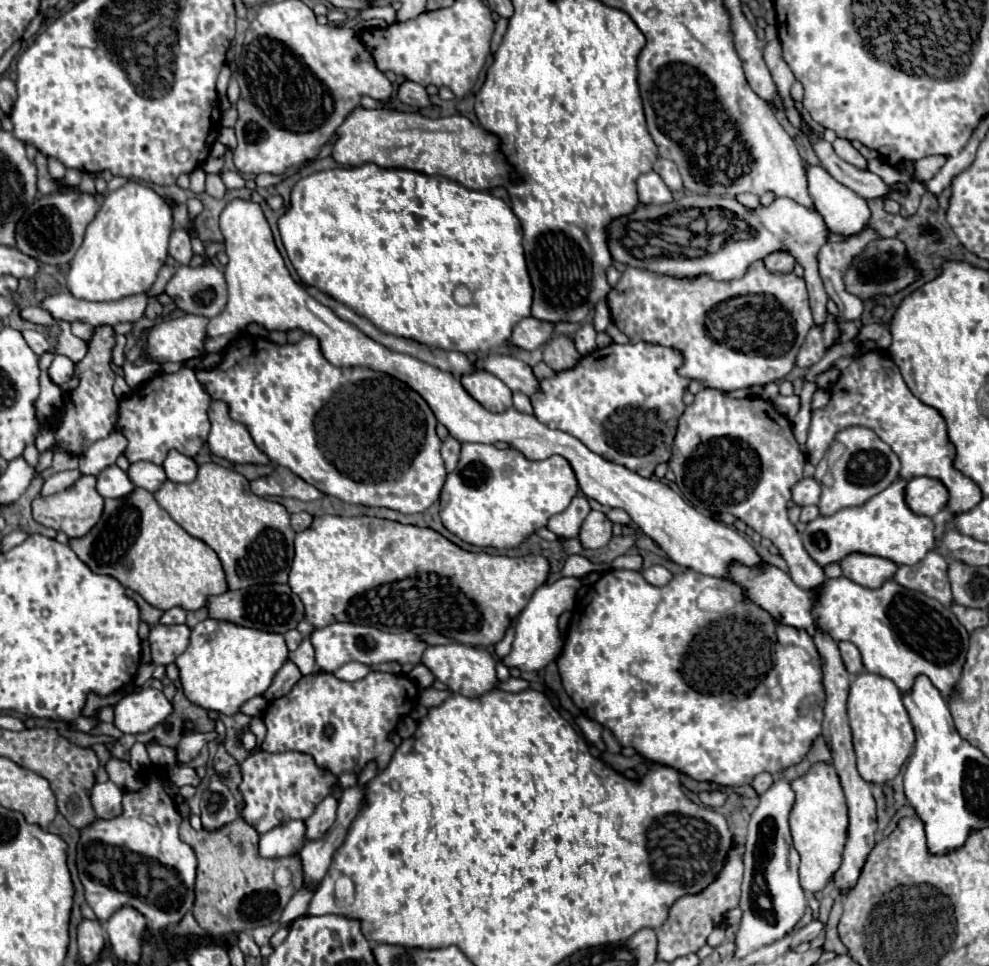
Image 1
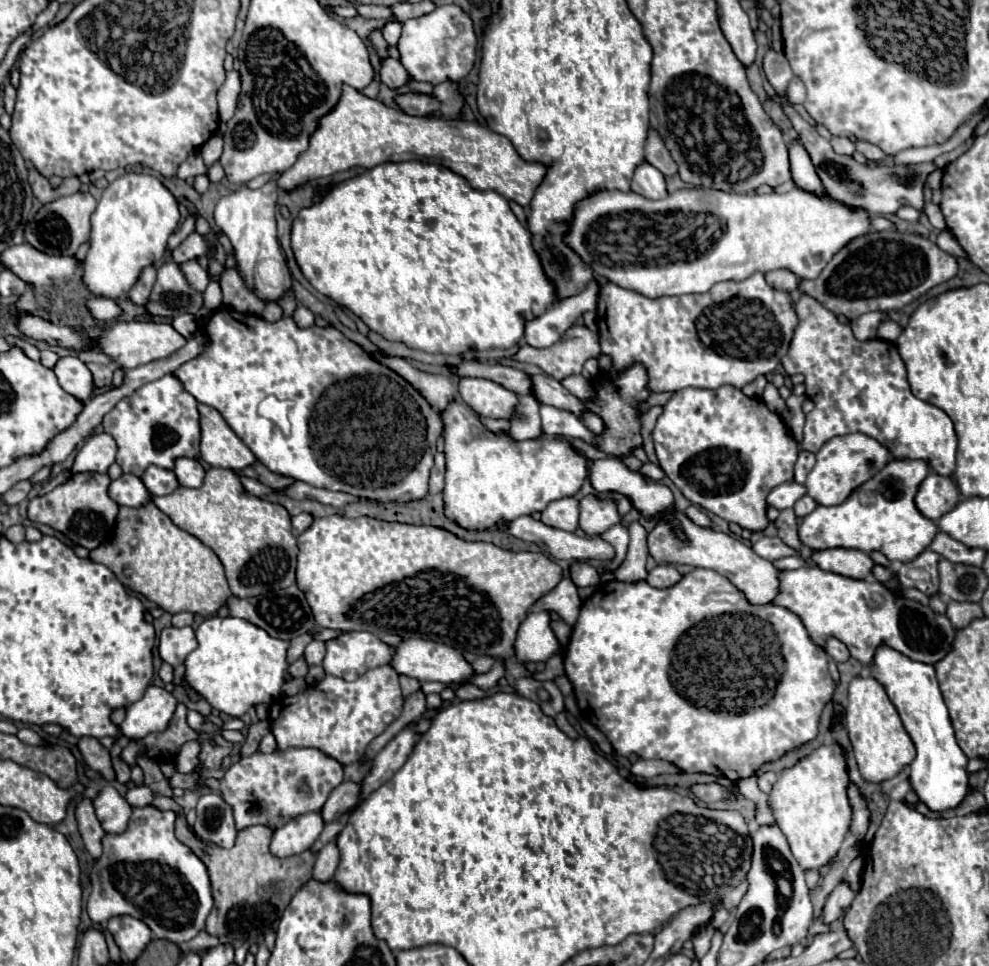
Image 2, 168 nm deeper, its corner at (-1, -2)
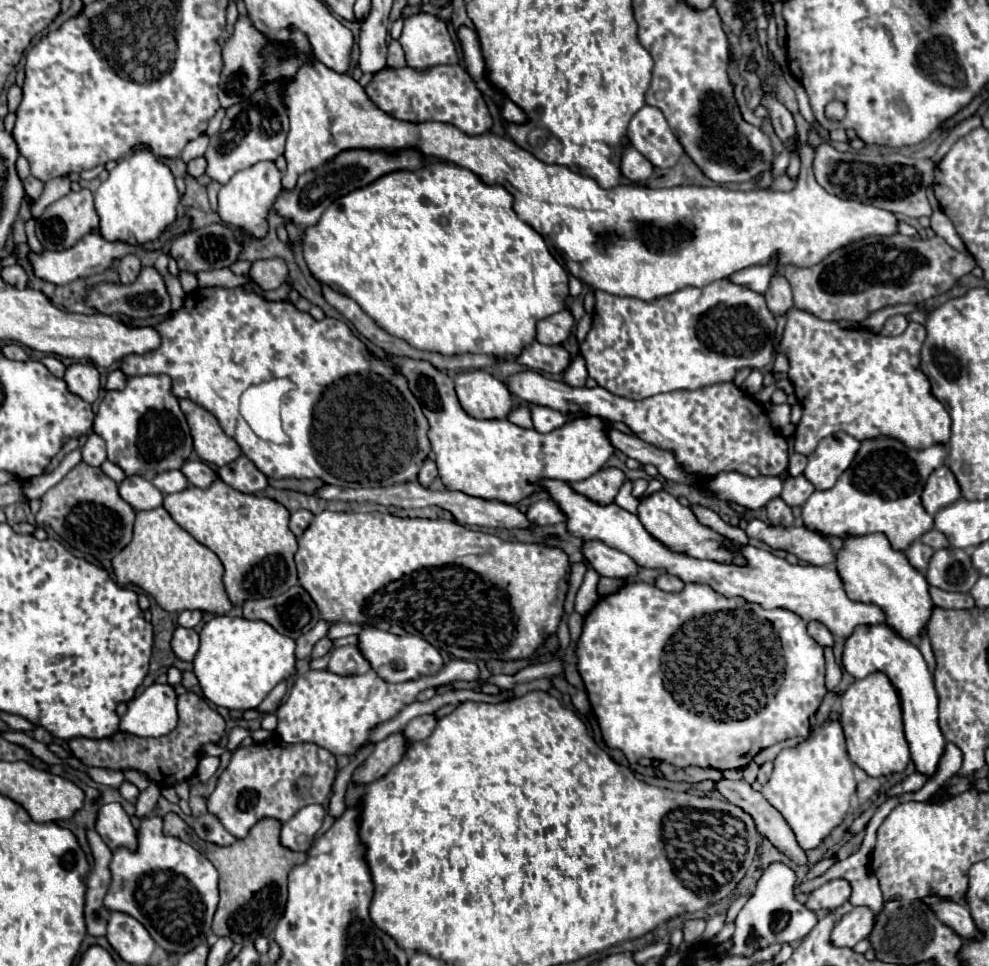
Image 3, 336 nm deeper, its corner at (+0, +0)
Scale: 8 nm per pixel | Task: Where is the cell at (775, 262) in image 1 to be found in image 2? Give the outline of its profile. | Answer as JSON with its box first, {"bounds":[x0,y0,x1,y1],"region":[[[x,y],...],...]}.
{"bounds":[765,269,799,291],"region":[[[785,269],[769,271],[769,273],[765,273],[765,279],[773,289],[781,289],[781,291],[797,289],[797,281],[799,281],[797,275],[793,275],[791,271],[785,271]]]}

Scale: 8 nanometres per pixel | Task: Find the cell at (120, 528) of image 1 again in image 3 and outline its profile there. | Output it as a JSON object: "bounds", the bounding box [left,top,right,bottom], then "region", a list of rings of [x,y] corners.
{"bounds":[112,507,232,615],"region":[[[164,507],[136,513],[132,541],[112,559],[112,569],[116,573],[116,581],[120,575],[120,585],[138,585],[150,593],[164,611],[180,613],[186,609],[198,609],[226,615],[232,609],[222,583],[224,567],[218,555],[174,523]]]}

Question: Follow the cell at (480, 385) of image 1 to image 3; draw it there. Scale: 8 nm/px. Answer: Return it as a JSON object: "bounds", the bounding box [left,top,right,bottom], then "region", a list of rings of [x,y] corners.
{"bounds":[454,369,512,419],"region":[[[482,369],[458,373],[454,387],[462,409],[476,419],[504,419],[512,409],[508,387]]]}

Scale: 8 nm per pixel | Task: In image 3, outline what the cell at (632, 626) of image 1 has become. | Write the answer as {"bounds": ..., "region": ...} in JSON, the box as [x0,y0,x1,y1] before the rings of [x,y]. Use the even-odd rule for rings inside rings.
{"bounds":[576,581,828,771],"region":[[[632,581],[632,583],[626,583],[626,585],[622,585],[622,587],[620,587],[620,589],[618,589],[618,591],[616,591],[616,593],[610,593],[610,595],[606,595],[606,597],[602,597],[602,599],[600,599],[600,603],[596,603],[596,605],[594,605],[594,607],[592,607],[592,609],[590,609],[590,613],[588,613],[588,615],[586,615],[586,619],[584,619],[584,627],[582,627],[582,635],[580,635],[580,639],[578,639],[578,645],[576,645],[576,657],[578,657],[578,673],[580,673],[580,677],[582,677],[582,681],[584,681],[584,685],[586,685],[586,693],[588,693],[588,701],[590,701],[590,705],[592,705],[592,711],[594,711],[594,715],[596,715],[596,719],[598,719],[598,725],[600,725],[600,729],[602,729],[602,737],[604,737],[604,741],[606,741],[606,745],[608,745],[608,747],[612,747],[612,749],[620,749],[620,751],[622,751],[622,753],[624,753],[624,755],[626,755],[626,757],[628,757],[628,761],[630,761],[630,763],[636,763],[636,761],[638,761],[638,759],[642,759],[642,757],[648,757],[648,759],[658,759],[658,761],[666,761],[666,763],[672,763],[672,765],[676,765],[676,767],[688,767],[688,765],[698,765],[698,767],[704,767],[704,769],[706,769],[706,767],[712,767],[712,769],[718,769],[718,771],[726,771],[726,769],[744,769],[744,767],[746,767],[746,765],[748,765],[748,763],[750,763],[750,761],[752,761],[752,759],[754,759],[754,757],[756,757],[756,755],[758,755],[758,753],[760,753],[760,751],[762,751],[762,749],[768,749],[768,747],[772,747],[772,745],[776,745],[776,743],[780,743],[780,741],[786,741],[786,739],[794,739],[794,737],[808,737],[808,733],[810,733],[810,711],[818,711],[818,707],[820,707],[820,703],[822,703],[822,699],[824,699],[824,695],[826,695],[826,693],[828,693],[828,691],[826,691],[826,685],[824,685],[824,675],[826,675],[826,669],[824,669],[824,651],[822,651],[822,647],[820,647],[820,645],[818,645],[818,643],[816,643],[816,641],[814,641],[814,639],[812,639],[812,637],[810,637],[810,635],[808,635],[808,631],[806,631],[806,623],[804,623],[804,619],[802,619],[802,617],[798,617],[798,615],[796,615],[796,613],[792,613],[792,611],[788,611],[788,609],[764,609],[764,607],[760,607],[760,605],[756,605],[756,603],[748,603],[748,601],[744,601],[744,599],[742,599],[742,597],[730,597],[730,599],[728,599],[728,597],[724,597],[724,595],[720,595],[720,593],[716,593],[716,591],[714,591],[714,589],[712,589],[712,587],[710,587],[710,585],[700,585],[700,583],[686,583],[686,585],[684,585],[684,589],[682,589],[682,591],[680,591],[680,593],[664,593],[664,591],[662,591],[662,589],[658,589],[658,587],[656,587],[656,585],[650,585],[650,583],[644,583],[644,581]],[[744,663],[746,663],[746,673],[740,673],[740,671],[738,671],[738,665],[744,665]],[[762,665],[764,665],[764,667],[768,667],[768,669],[770,669],[770,671],[774,671],[774,677],[766,677],[766,675],[758,675],[758,673],[760,673],[760,667],[762,667]]]}

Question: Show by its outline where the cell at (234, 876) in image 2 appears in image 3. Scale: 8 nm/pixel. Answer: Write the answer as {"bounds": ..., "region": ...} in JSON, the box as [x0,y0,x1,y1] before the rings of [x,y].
{"bounds":[164,813,306,943],"region":[[[168,813],[164,817],[164,833],[196,847],[204,857],[208,857],[208,861],[212,861],[220,875],[220,903],[212,921],[212,931],[218,937],[230,937],[234,943],[242,943],[260,935],[268,937],[276,927],[286,903],[288,873],[306,861],[306,853],[296,853],[280,845],[280,825],[282,823],[276,819],[260,819],[248,831],[248,837],[238,839],[230,847],[220,847],[200,841],[176,813]]]}

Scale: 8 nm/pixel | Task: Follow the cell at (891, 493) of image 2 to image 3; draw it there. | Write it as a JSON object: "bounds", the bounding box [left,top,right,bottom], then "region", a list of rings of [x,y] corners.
{"bounds":[802,439,948,551],"region":[[[868,439],[862,441],[860,451],[856,453],[854,463],[840,475],[836,485],[828,491],[814,491],[806,505],[802,507],[802,525],[810,531],[816,531],[820,535],[840,537],[844,539],[844,533],[852,533],[852,537],[864,537],[864,533],[884,533],[894,549],[906,551],[912,541],[918,541],[928,529],[934,529],[934,519],[924,511],[920,503],[920,495],[924,489],[924,483],[928,475],[938,469],[948,455],[948,449],[942,445],[934,445],[922,451],[908,449],[900,441],[894,439]]]}

